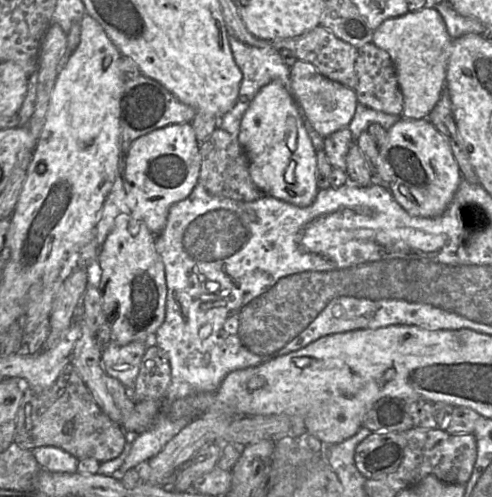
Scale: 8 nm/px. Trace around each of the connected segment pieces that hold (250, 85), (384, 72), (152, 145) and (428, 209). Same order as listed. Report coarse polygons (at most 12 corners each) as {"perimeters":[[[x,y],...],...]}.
{"perimeters":[[[228,40],[243,77],[235,105],[218,128],[238,136],[242,117],[263,86],[291,92],[290,67],[271,46]],[[370,42],[355,62],[358,102],[402,116],[390,55]],[[191,123],[134,140],[96,226],[98,246],[120,214],[156,237],[170,207],[198,183]],[[401,117],[379,174],[411,215],[443,214],[463,180],[428,119]]]}

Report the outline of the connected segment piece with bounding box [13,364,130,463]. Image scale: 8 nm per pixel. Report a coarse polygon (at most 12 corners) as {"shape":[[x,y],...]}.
{"shape":[[76,368],[26,387],[13,442],[101,463],[129,438]]}

